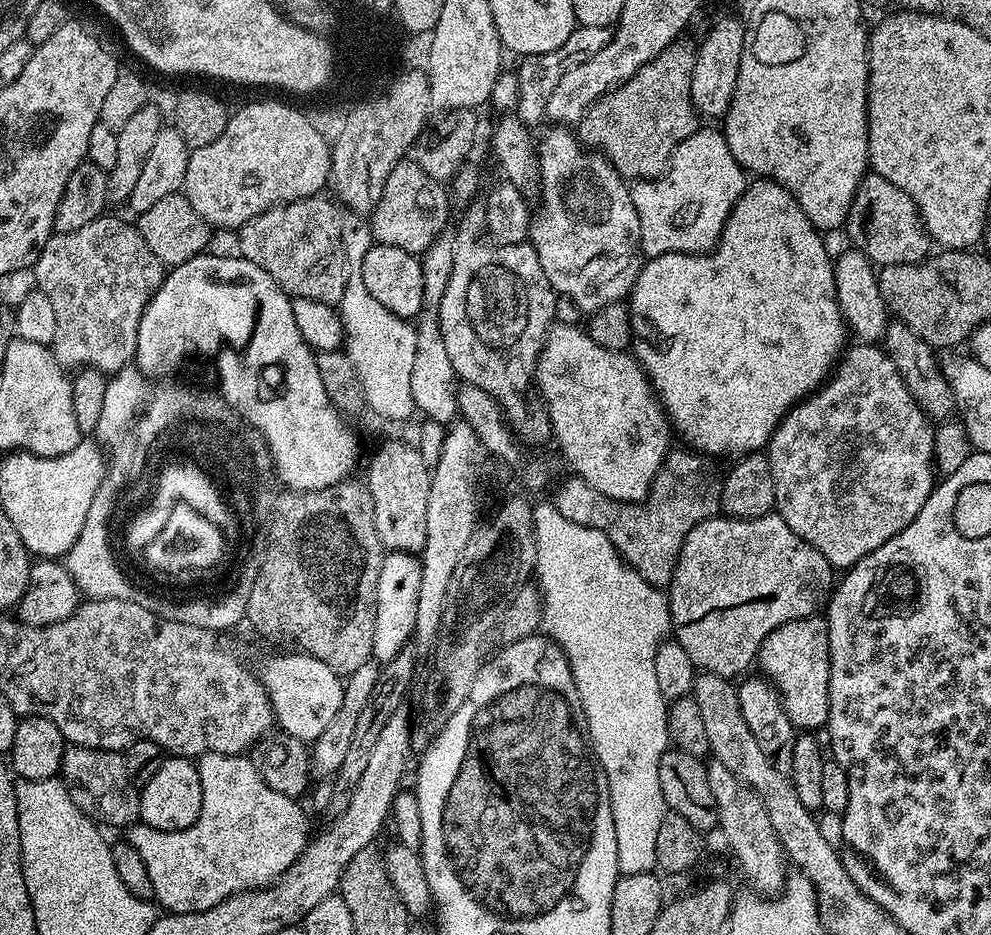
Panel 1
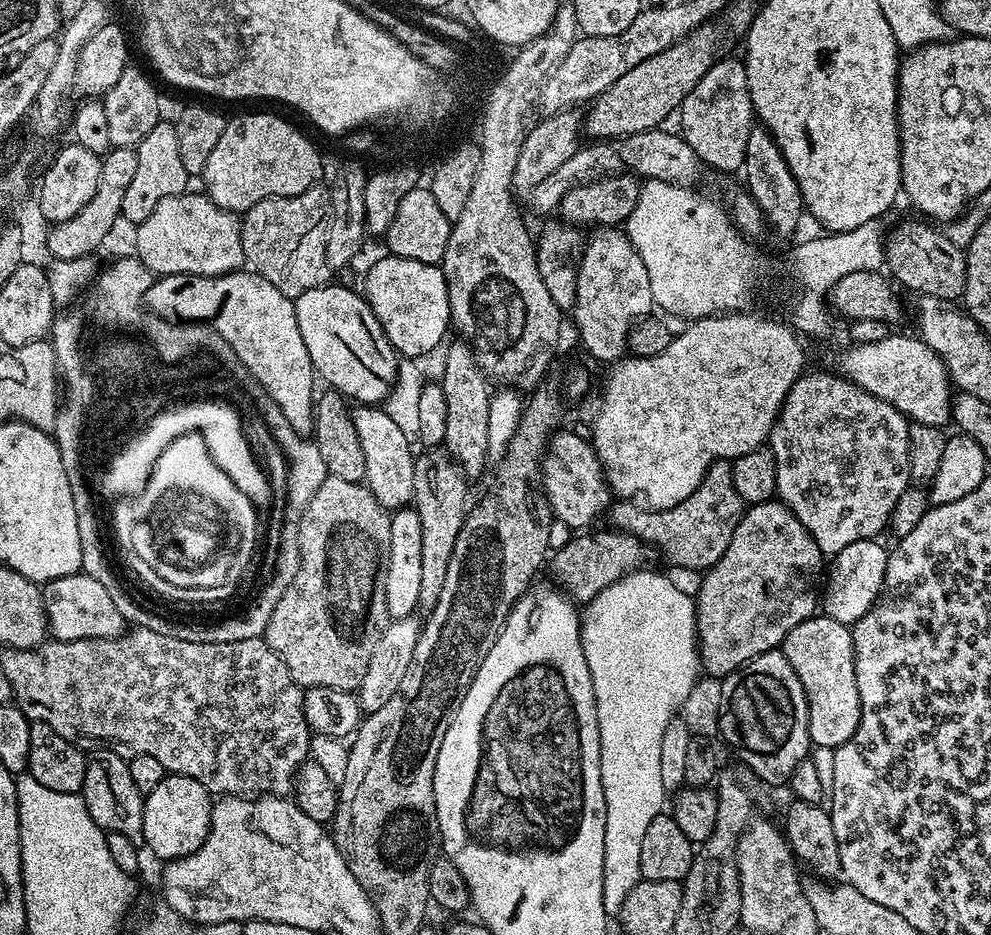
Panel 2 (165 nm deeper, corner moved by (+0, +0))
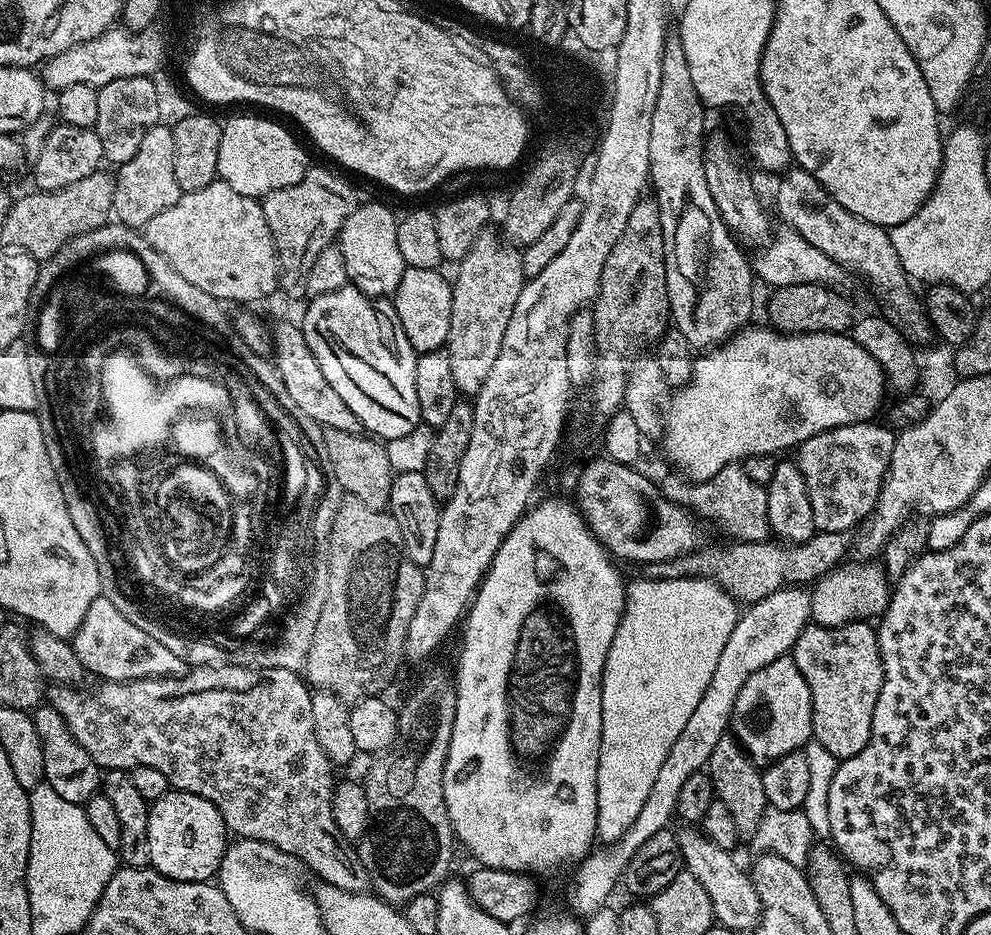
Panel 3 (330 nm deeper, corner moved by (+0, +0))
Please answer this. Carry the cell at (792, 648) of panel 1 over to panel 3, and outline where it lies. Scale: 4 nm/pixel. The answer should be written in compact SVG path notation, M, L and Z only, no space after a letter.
M853 622L827 628L816 623L798 634L791 650L792 661L802 670L812 699L812 734L815 743L826 746L837 761L850 758L870 742L870 722L874 722L874 702L882 690L884 671L877 629L868 622Z

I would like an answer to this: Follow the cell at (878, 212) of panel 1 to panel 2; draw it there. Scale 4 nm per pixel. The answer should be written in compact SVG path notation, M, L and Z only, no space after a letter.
M916 220L898 225L889 236L887 233L886 243L882 248L887 271L894 277L897 285L905 284L915 294L933 296L934 299L945 302L959 301L966 290L965 249L955 244L941 229L939 232L936 229L939 227Z

